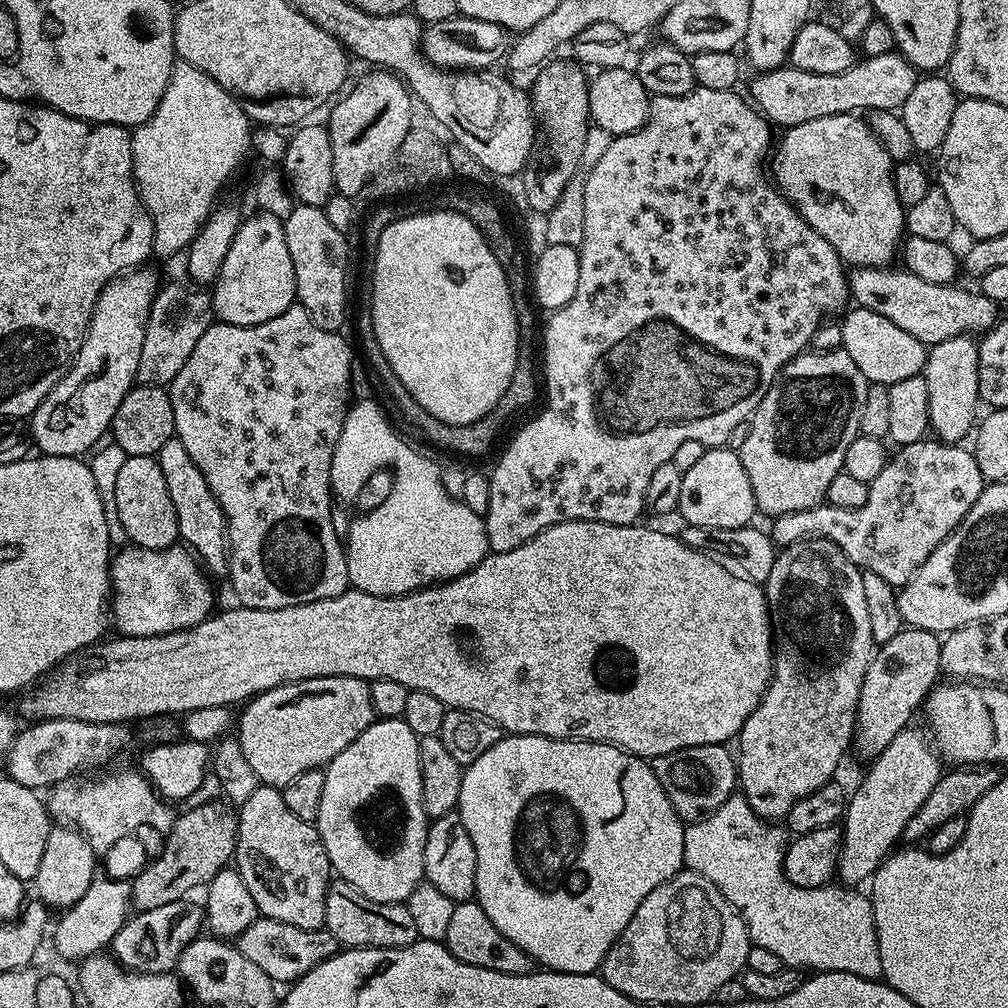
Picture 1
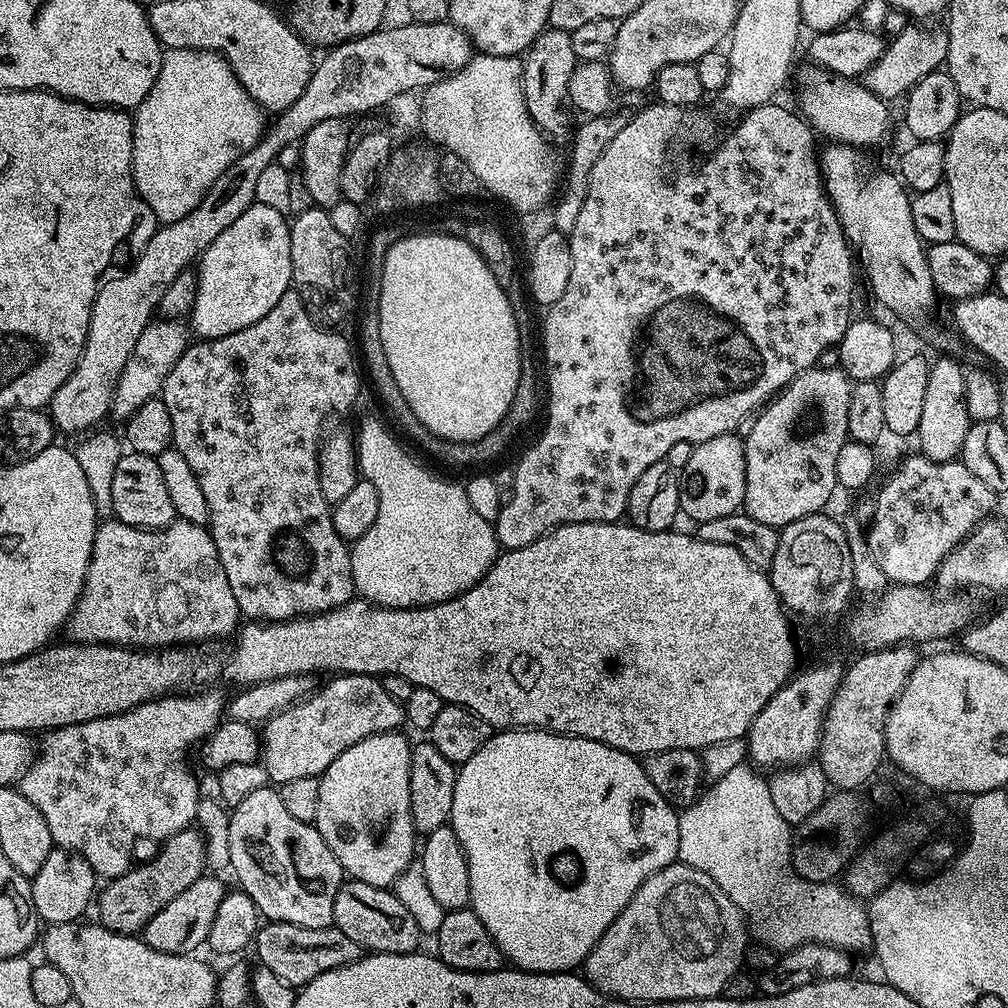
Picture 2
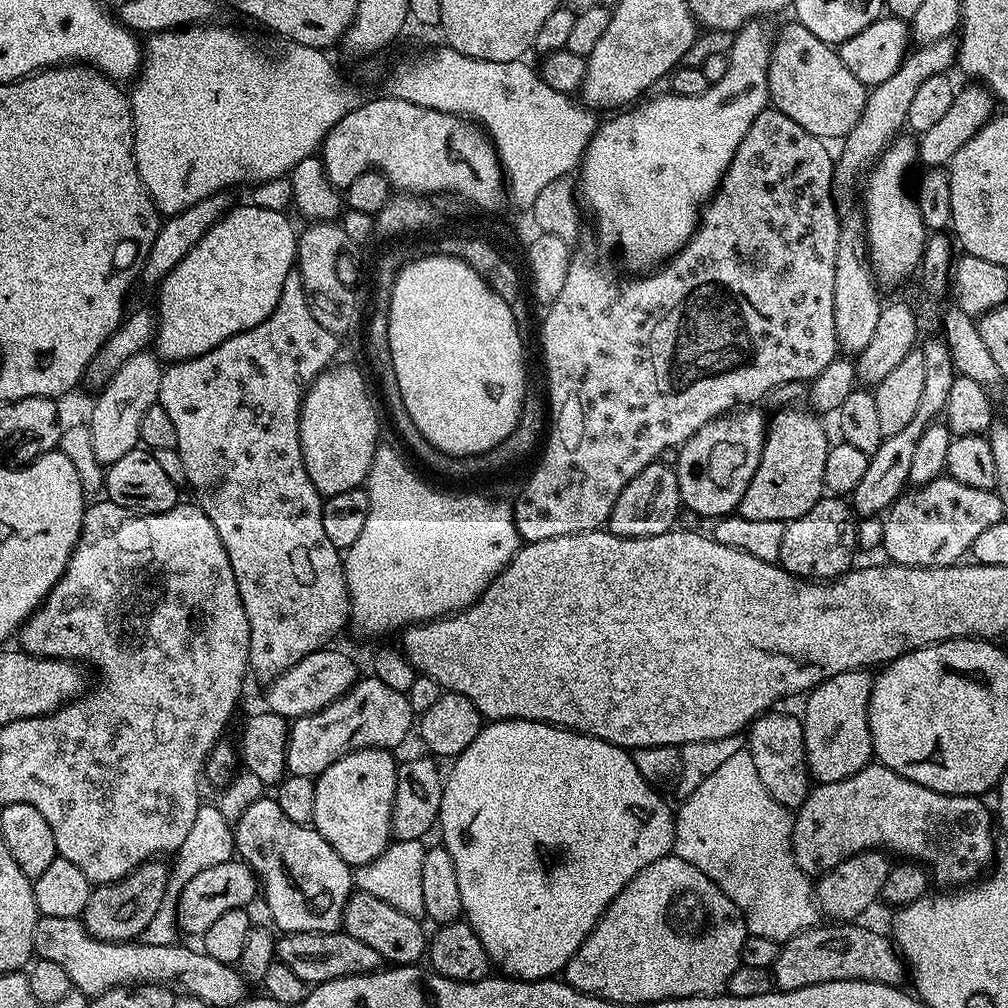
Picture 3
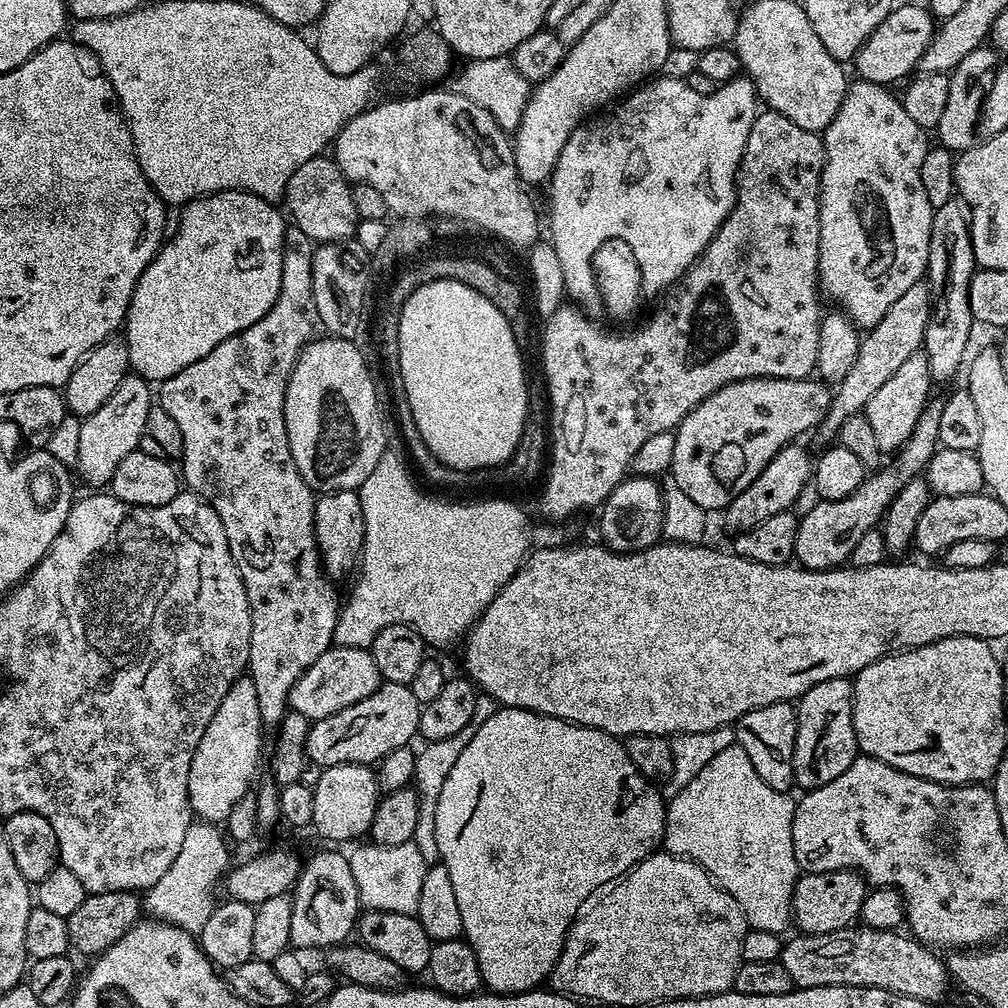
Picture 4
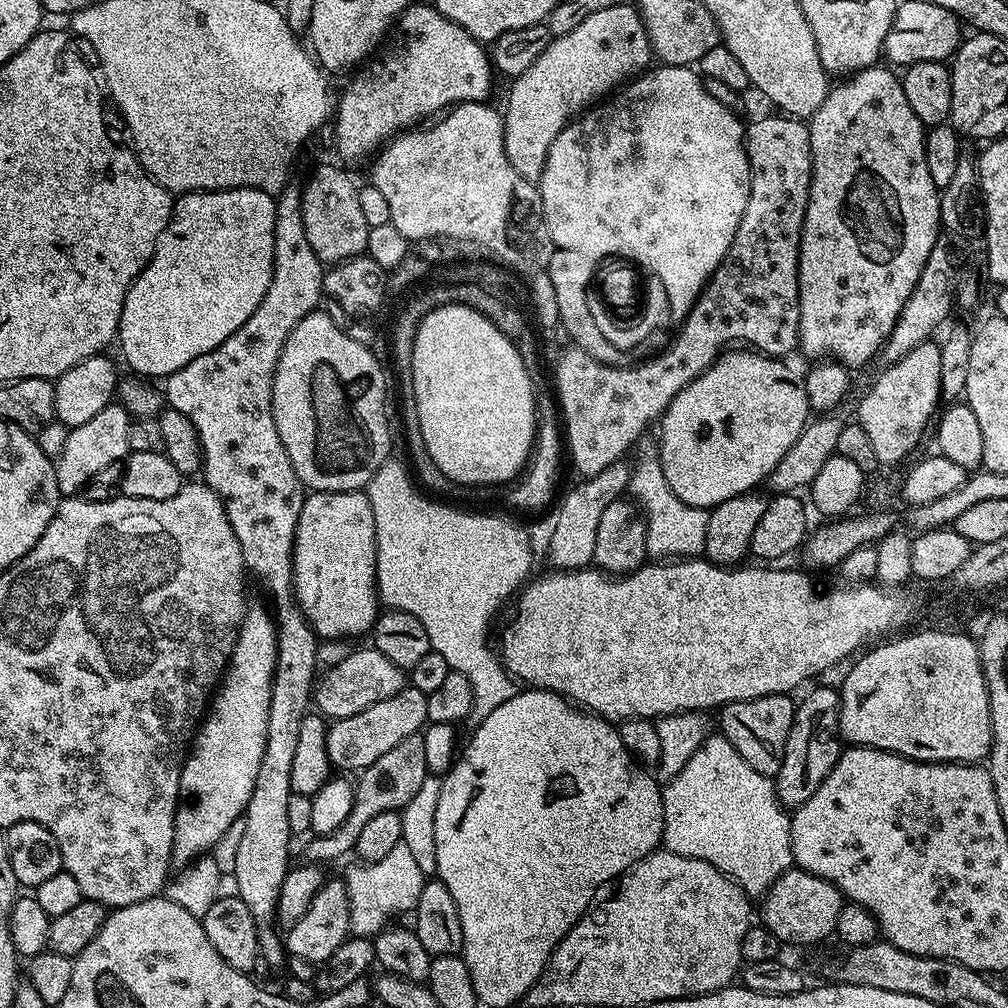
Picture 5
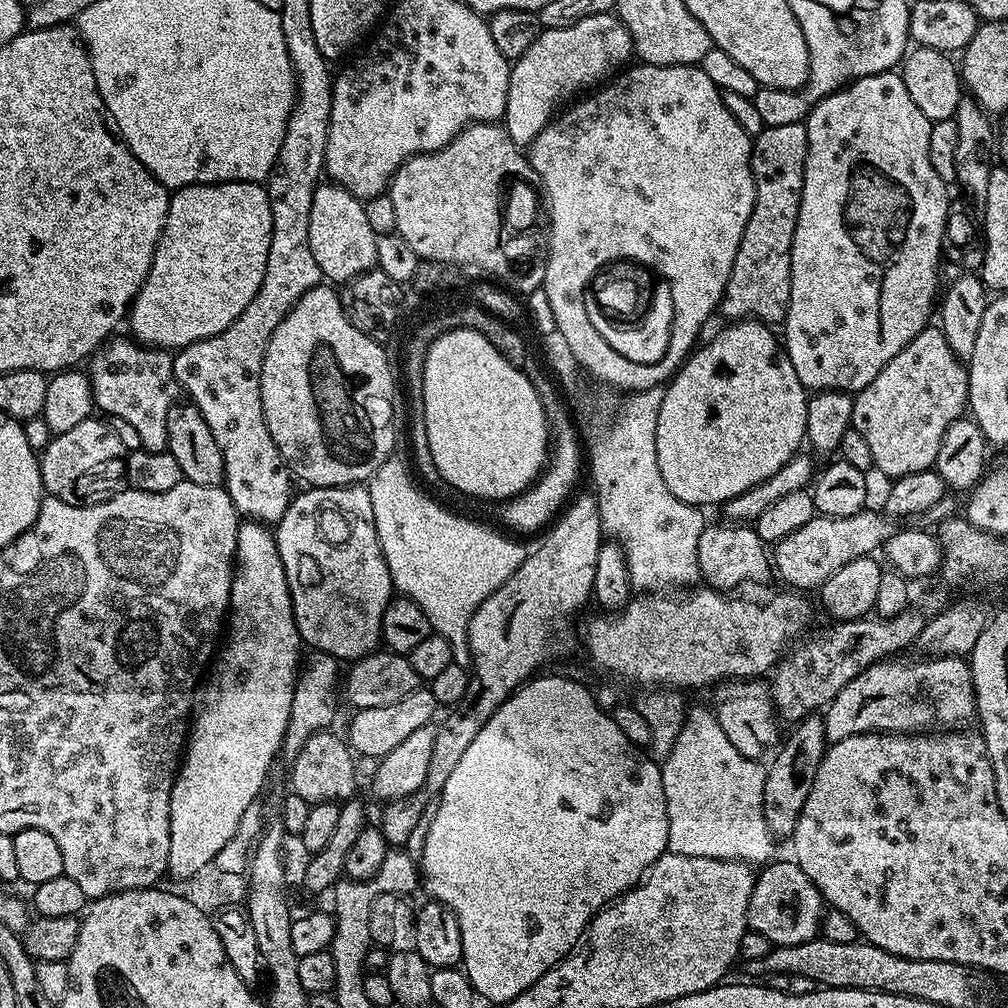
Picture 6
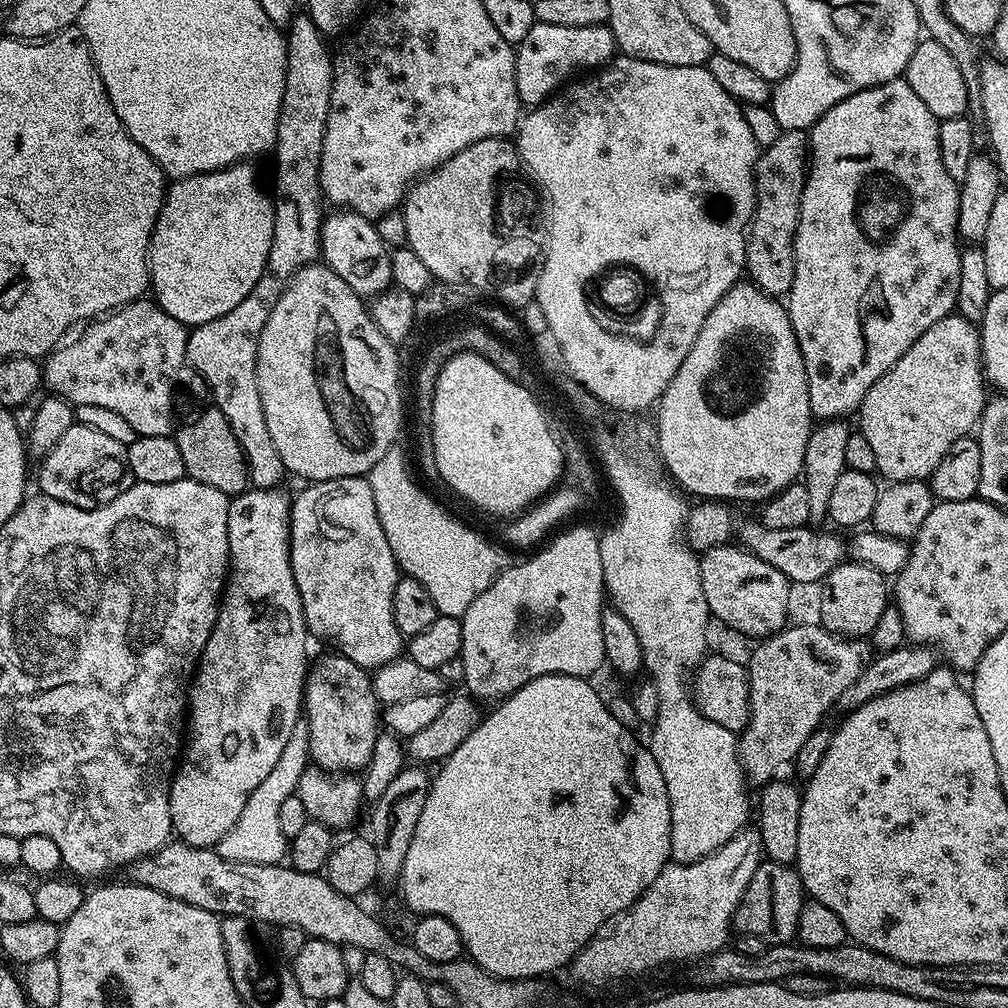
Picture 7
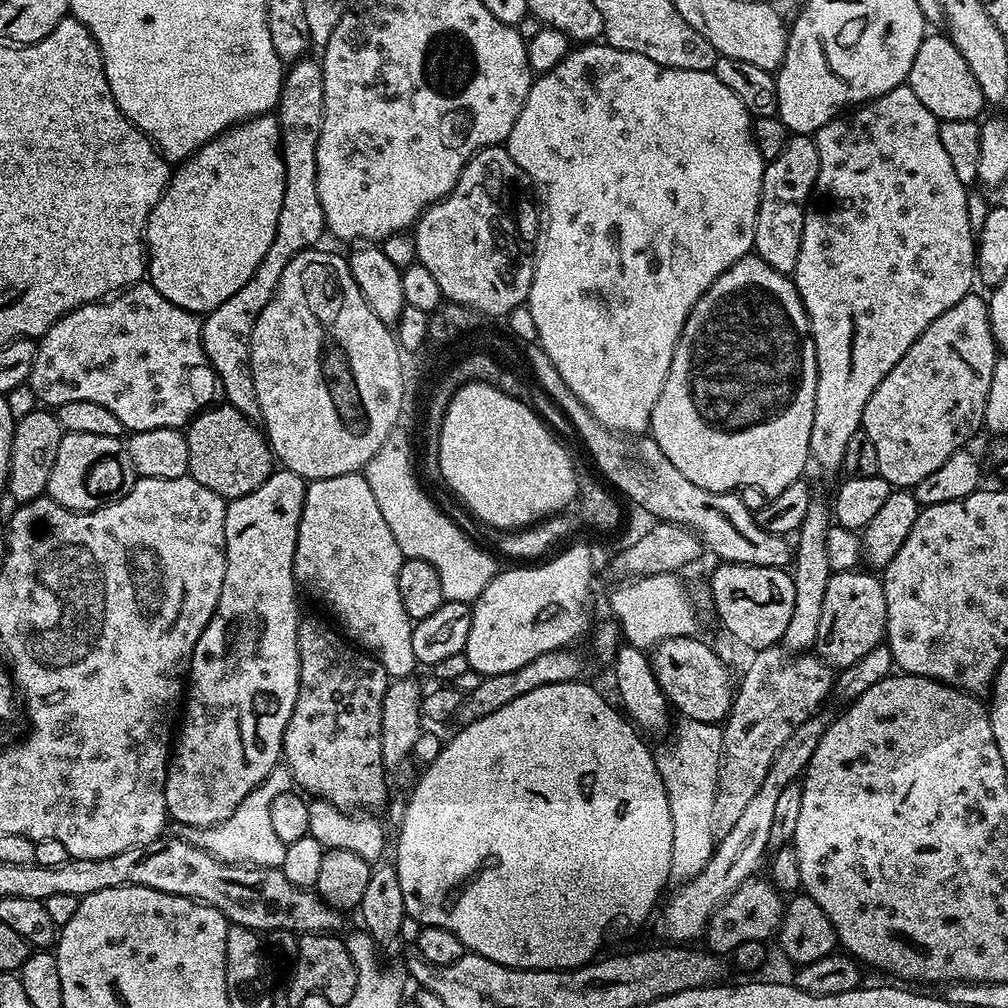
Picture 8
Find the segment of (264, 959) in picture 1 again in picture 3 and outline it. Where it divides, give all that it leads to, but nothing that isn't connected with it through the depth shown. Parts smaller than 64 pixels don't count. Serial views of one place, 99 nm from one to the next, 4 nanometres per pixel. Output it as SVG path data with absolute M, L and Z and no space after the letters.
M343 930L335 932L286 932L277 939L276 960L290 966L298 978L309 986L325 984L347 976L361 976L367 972L379 972L382 961L378 950L366 946L366 942L358 942L358 938L350 938Z

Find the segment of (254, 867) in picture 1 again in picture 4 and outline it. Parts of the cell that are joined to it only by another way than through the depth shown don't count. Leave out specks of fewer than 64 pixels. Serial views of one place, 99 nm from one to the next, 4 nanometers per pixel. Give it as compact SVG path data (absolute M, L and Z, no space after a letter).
M316 852L301 867L300 877L290 893L292 913L290 914L291 947L296 950L304 948L335 948L353 935L362 912L358 886L354 874L350 874L347 855L340 852Z

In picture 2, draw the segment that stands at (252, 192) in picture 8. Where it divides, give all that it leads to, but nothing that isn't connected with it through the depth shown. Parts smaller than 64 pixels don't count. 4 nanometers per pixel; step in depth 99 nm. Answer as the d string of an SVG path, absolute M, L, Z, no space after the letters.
M253 203L244 214L234 218L234 222L226 226L226 230L201 253L195 274L197 297L194 298L190 315L190 328L195 335L196 332L200 335L197 337L201 341L221 340L238 330L246 330L246 326L258 322L258 318L266 318L266 314L278 306L278 298L292 288L289 217L273 207Z

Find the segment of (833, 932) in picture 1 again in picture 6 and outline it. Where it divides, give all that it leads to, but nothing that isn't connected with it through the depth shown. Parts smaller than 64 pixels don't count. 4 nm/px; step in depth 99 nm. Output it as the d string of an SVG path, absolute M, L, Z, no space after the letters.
M694 706L687 709L681 732L669 756L662 761L660 773L662 786L666 790L669 852L694 858L743 860L749 866L763 866L777 855L777 841L770 834L762 814L762 790L766 786L765 765L759 760L738 754L730 738L726 738L726 730L722 730L720 721L711 711Z

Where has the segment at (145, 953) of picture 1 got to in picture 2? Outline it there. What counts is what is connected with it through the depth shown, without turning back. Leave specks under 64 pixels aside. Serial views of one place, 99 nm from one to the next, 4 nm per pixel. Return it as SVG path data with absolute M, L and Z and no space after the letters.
M205 874L199 876L178 898L173 898L150 918L150 922L144 927L142 939L154 950L166 954L192 954L197 951L199 944L203 945L210 934L210 922L214 922L214 913L218 910L218 902L222 902L226 885L219 880L216 874Z

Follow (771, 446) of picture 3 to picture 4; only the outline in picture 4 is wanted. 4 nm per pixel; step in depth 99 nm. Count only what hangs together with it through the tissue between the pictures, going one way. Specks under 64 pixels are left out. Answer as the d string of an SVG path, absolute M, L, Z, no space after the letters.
M793 442L778 450L778 454L770 458L762 474L758 474L758 478L754 478L754 482L750 482L750 486L746 486L746 490L742 490L742 494L735 496L727 508L723 509L724 524L729 528L729 533L750 530L758 526L758 522L766 522L770 514L786 512L793 507L792 503L799 498L800 491L804 487L806 489L809 487L814 467L813 457L811 455L808 457L807 450L799 448L800 446L799 443Z

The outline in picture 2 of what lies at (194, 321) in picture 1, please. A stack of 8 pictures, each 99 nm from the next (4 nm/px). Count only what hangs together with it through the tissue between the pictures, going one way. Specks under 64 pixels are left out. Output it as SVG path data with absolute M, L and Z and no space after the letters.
M156 318L145 326L141 336L134 343L133 353L130 354L125 369L122 370L122 378L118 378L118 386L114 390L112 399L111 415L117 416L120 422L127 422L134 414L134 410L138 410L138 406L142 406L142 402L157 399L161 395L170 370L174 370L178 358L182 358L189 343L190 328L183 319Z

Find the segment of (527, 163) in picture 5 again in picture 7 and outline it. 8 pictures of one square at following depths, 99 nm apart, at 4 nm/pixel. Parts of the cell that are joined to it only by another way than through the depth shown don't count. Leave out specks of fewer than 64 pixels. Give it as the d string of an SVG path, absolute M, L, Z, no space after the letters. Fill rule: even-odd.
M539 22L530 26L530 34L526 34L526 38L522 38L522 42L515 45L515 49L516 85L520 103L524 106L543 104L549 96L565 87L577 74L585 70L599 69L618 52L616 39L607 24L550 26ZM583 68L588 69L583 70ZM575 72L580 73L575 74Z

